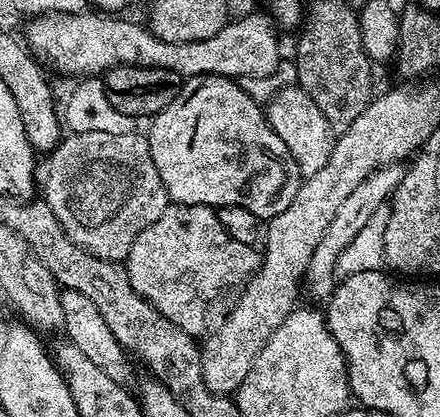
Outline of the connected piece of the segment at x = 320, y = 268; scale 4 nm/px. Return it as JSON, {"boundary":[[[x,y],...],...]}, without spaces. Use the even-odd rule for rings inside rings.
{"boundary":[[[402,164],[380,168],[376,172],[372,172],[372,176],[368,176],[368,180],[360,180],[358,187],[340,203],[340,208],[336,211],[332,224],[328,224],[328,232],[324,232],[324,236],[320,236],[320,244],[316,244],[316,252],[312,252],[312,258],[308,260],[304,275],[305,293],[310,293],[314,298],[322,298],[321,300],[329,299],[330,295],[334,293],[336,285],[334,269],[336,260],[340,260],[340,252],[344,252],[344,248],[348,248],[348,244],[352,244],[352,239],[363,230],[364,224],[368,224],[372,212],[376,212],[376,208],[387,205],[388,199],[393,195],[404,175],[406,175],[406,166]]]}

